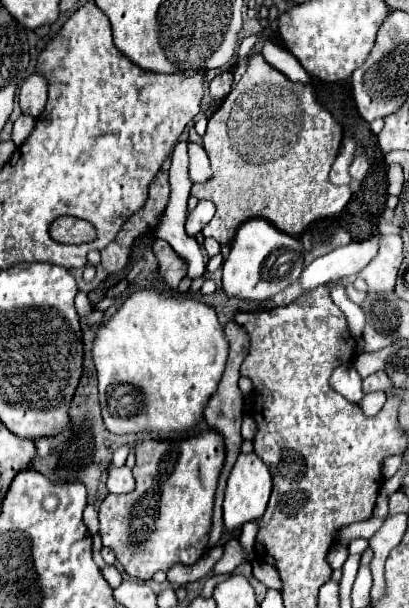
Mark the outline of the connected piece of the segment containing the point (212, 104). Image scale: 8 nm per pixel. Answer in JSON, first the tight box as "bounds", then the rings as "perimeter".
{"bounds":[207,73,233,117],"perimeter":[[[221,73],[221,75],[217,75],[217,77],[209,83],[211,101],[209,101],[207,117],[213,117],[213,115],[215,115],[215,111],[221,107],[221,103],[223,103],[225,97],[229,95],[231,85],[233,85],[233,75],[231,75],[231,73]]]}

